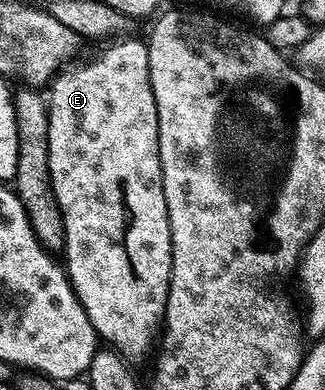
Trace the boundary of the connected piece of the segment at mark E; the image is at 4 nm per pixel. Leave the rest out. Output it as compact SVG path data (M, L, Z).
M129 36L116 40L107 47L105 54L97 56L93 62L80 66L77 70L68 68L51 83L46 94L48 104L48 151L50 152L50 180L54 188L54 196L58 200L58 208L62 212L62 220L66 228L63 253L68 254L66 263L67 278L72 284L73 292L85 309L90 324L97 335L104 338L109 347L120 354L125 360L144 358L153 353L162 330L168 289L172 279L172 233L170 220L166 212L166 196L162 184L162 164L160 163L160 145L158 144L158 108L154 104L154 92L150 84L148 71L148 47L139 37Z

